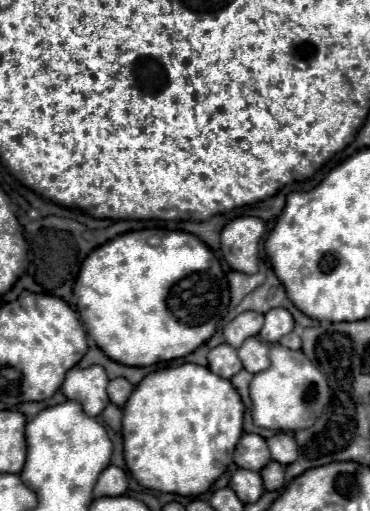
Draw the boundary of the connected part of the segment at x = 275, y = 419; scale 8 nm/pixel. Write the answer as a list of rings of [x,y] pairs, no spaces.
[[[274,344],[270,348],[270,368],[254,374],[254,380],[250,384],[250,398],[252,418],[256,426],[296,432],[310,428],[316,422],[330,400],[330,388],[322,372],[300,350],[294,352],[280,344]]]

